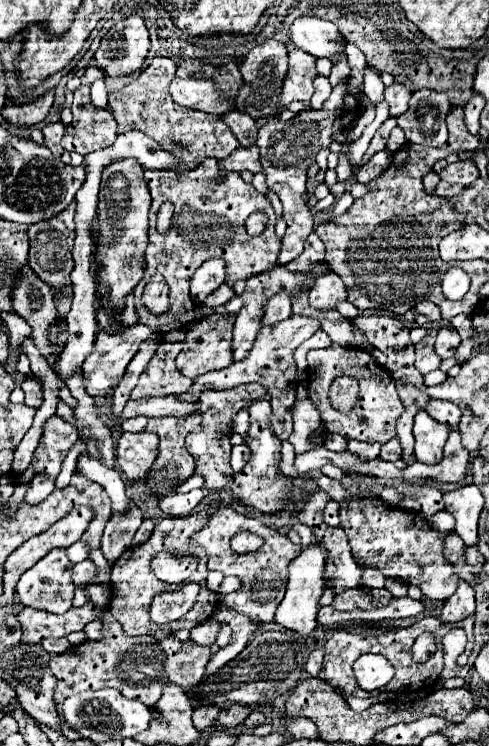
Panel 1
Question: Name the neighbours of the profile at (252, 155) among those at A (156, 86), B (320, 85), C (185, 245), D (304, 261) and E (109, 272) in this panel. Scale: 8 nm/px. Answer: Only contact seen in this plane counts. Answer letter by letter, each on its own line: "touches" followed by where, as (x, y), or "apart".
A: touches (230, 154)
B: apart
C: touches (228, 170)
D: apart
E: apart

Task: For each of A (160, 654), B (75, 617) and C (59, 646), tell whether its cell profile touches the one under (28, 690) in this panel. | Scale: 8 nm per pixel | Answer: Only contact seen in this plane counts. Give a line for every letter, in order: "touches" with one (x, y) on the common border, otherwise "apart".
A: touches (56, 682)
B: touches (30, 644)
C: touches (44, 648)

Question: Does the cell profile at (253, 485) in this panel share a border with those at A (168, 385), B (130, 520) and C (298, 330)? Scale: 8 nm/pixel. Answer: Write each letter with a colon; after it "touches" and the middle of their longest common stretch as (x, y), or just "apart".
A: apart
B: apart
C: touches (271, 417)

